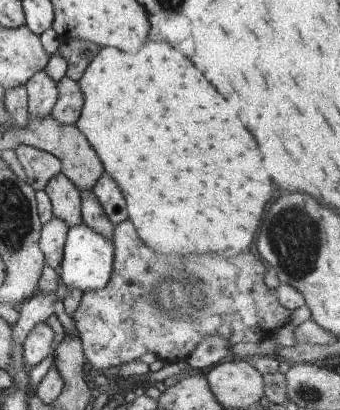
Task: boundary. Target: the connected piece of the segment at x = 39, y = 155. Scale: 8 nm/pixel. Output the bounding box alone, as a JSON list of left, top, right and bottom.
[16,145,62,192]

